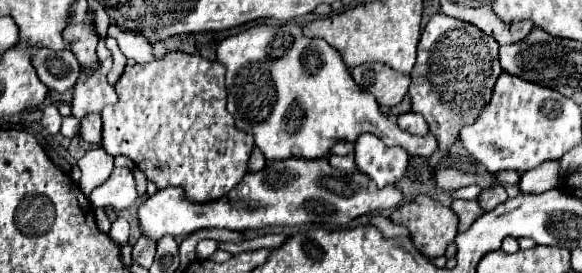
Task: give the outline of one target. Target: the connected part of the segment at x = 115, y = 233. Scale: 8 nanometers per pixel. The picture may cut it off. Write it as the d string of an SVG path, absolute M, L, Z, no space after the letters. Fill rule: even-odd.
M117 218L113 224L111 224L111 230L109 230L109 238L123 246L127 244L127 238L129 238L129 222L125 218Z

